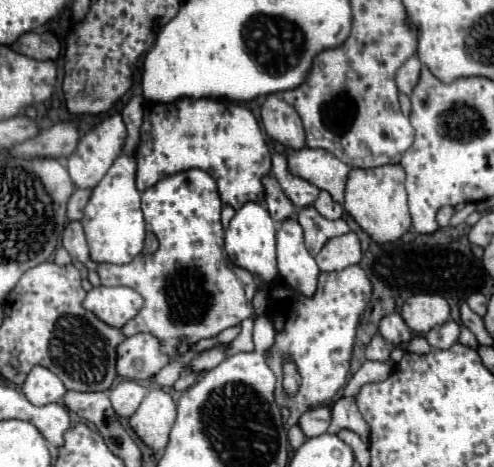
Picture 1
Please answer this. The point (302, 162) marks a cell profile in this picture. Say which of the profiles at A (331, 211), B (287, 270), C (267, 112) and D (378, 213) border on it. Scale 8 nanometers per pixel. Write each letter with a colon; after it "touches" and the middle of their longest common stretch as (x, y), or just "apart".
A: touches (331, 196)
B: apart
C: touches (296, 149)
D: touches (345, 185)

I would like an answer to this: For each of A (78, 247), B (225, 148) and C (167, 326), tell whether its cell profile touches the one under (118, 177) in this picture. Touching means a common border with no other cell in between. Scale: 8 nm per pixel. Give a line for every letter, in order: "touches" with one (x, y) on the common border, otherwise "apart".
A: touches (86, 242)
B: touches (135, 175)
C: touches (117, 263)

